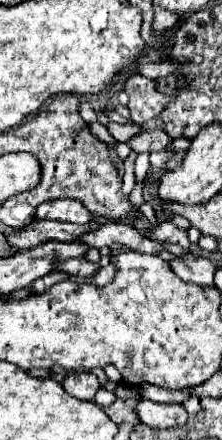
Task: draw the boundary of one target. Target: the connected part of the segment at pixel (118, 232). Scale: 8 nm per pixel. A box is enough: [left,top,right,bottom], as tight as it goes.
[79,220,159,254]

